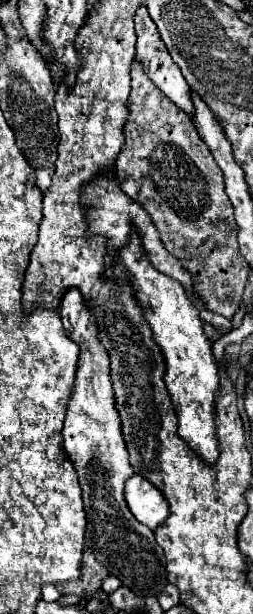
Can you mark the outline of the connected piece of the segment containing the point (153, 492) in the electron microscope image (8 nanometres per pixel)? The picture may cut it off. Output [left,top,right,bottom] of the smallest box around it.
[124,474,170,530]

